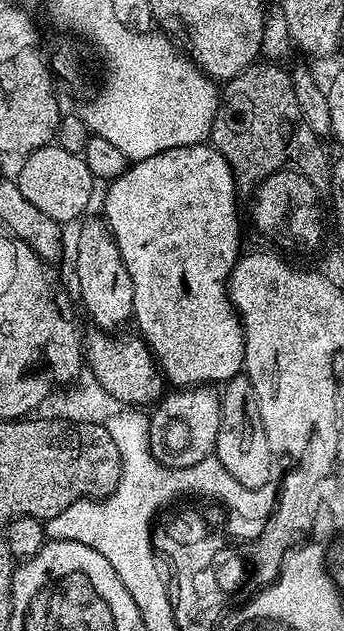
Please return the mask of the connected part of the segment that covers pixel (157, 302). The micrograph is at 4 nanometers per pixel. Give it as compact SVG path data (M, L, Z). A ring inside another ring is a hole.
M207 142L195 143L189 147L166 149L154 157L135 160L117 179L111 180L107 187L108 192L104 195L102 218L112 230L114 241L117 242L122 255L122 261L125 262L126 270L130 273L130 278L134 283L132 319L134 325L136 323L135 330L156 356L156 362L160 364L165 380L173 388L183 389L185 387L223 385L229 379L233 379L235 375L241 374L244 371L244 325L242 316L228 290L228 274L235 269L236 261L242 254L242 248L240 248L240 215L242 219L242 211L238 206L236 178L226 157L222 157L222 153L218 153L216 148Z

